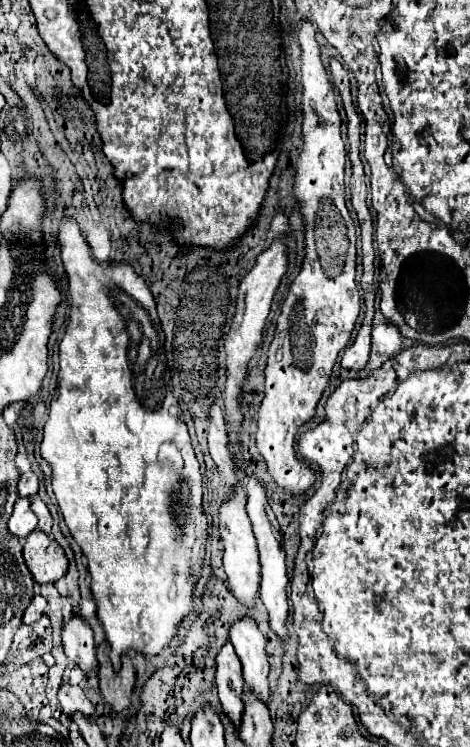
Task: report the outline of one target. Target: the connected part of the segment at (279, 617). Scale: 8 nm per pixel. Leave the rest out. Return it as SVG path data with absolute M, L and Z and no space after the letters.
M252 475L246 483L246 493L248 493L248 503L246 511L252 521L252 531L258 541L258 551L260 551L260 565L262 565L262 585L260 585L260 599L266 605L270 613L270 627L272 631L280 637L280 641L288 641L290 633L286 629L286 619L288 619L288 599L286 599L286 585L288 585L288 573L286 573L286 563L284 563L284 549L282 549L282 535L276 523L276 517L272 513L272 507L268 505L266 491L258 483L258 479Z

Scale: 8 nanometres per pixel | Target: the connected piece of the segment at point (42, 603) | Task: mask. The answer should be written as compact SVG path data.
M34 595L32 603L28 605L28 609L26 609L26 613L24 613L24 619L22 619L22 623L30 625L30 623L38 621L38 619L44 615L44 607L46 607L46 599L44 599L42 595Z

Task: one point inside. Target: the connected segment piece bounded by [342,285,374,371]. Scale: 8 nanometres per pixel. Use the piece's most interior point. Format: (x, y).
(356, 356)

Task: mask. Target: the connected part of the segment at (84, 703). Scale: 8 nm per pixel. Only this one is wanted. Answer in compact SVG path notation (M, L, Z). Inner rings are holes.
M64 683L58 691L58 699L60 699L60 705L62 705L62 711L72 719L74 713L82 713L86 717L92 717L94 715L94 707L92 703L86 699L84 691L78 687L78 685L72 685L72 683Z

